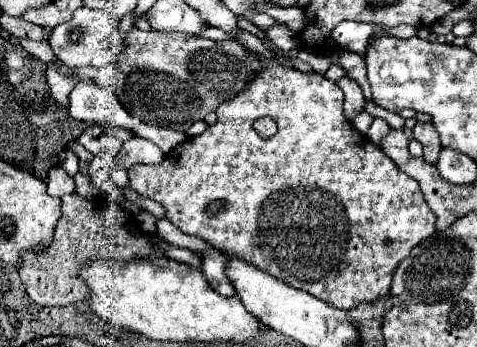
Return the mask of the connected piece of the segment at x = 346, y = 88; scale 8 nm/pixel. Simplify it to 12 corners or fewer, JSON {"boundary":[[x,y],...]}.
{"boundary":[[351,79],[337,85],[345,93],[345,117],[353,121],[365,105],[363,91]]}

